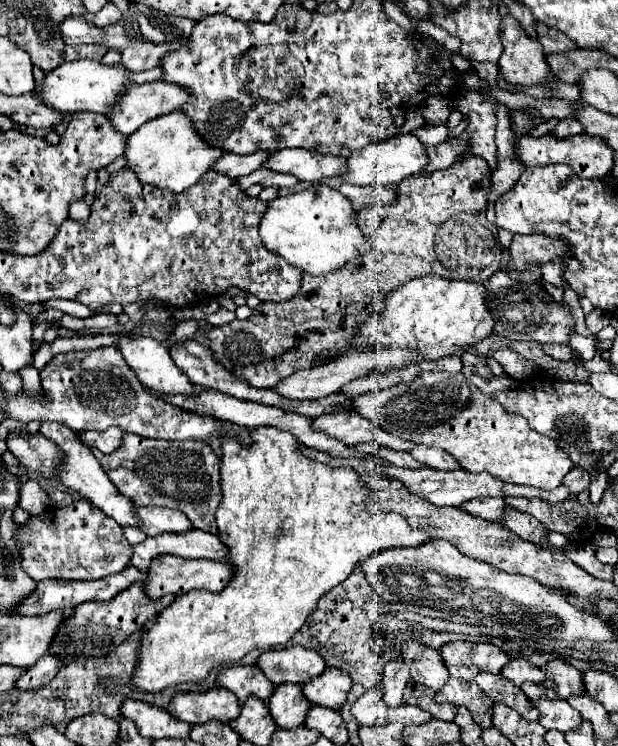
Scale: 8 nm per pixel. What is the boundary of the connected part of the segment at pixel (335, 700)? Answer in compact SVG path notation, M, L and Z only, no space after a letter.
M326 667L320 677L312 677L306 685L302 685L302 693L312 705L340 709L340 705L346 701L350 687L352 679L346 671Z

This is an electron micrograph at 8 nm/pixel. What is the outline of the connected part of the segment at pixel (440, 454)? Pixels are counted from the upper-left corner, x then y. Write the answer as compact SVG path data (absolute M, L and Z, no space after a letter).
M414 445L408 451L418 463L430 467L430 469L440 469L440 471L452 471L452 469L460 469L460 465L456 465L454 457L448 457L448 453L444 453L444 449L436 449L436 447L426 447L426 445Z

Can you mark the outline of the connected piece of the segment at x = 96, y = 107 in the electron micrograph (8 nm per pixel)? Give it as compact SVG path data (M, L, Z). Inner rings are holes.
M68 61L52 69L44 75L44 81L34 87L36 95L40 97L40 103L46 107L52 107L60 113L64 111L96 111L106 113L114 99L120 97L120 93L130 85L126 79L126 69L122 65L106 67L98 61Z

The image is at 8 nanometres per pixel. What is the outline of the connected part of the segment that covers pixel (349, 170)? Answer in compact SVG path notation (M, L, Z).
M398 133L386 141L370 143L360 151L354 151L346 157L346 171L342 173L342 179L350 185L368 185L368 183L380 183L386 187L394 187L400 181L404 181L410 175L418 175L424 171L428 163L424 145L412 135L412 133Z

